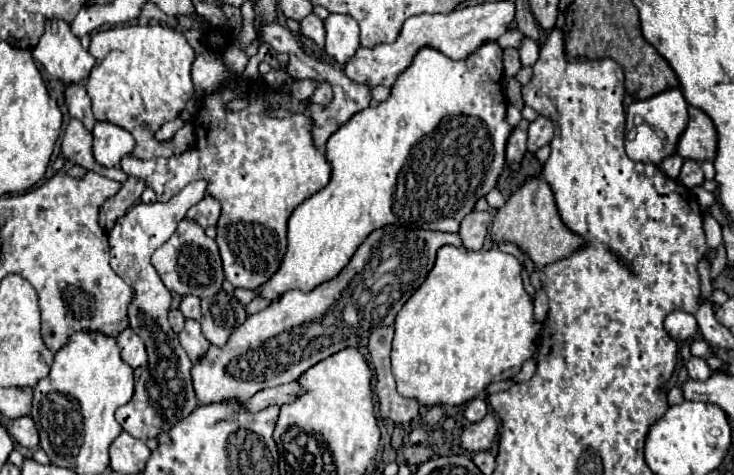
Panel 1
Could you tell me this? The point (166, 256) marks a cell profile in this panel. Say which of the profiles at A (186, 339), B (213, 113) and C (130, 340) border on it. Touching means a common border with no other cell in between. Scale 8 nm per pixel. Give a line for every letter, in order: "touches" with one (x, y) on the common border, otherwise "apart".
A: apart
B: touches (220, 257)
C: apart

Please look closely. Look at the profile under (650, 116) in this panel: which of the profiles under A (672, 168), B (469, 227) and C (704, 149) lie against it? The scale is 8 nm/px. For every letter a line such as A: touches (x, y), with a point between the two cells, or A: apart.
A: touches (666, 156)
B: apart
C: touches (683, 129)

